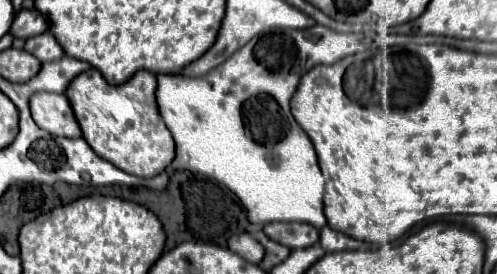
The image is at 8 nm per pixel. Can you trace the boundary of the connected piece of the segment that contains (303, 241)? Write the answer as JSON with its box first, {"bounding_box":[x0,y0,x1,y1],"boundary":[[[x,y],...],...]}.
{"bounding_box":[264,223,318,249],"boundary":[[[266,223],[264,233],[290,249],[300,249],[300,247],[310,247],[318,243],[318,229],[308,225],[308,223]]]}

